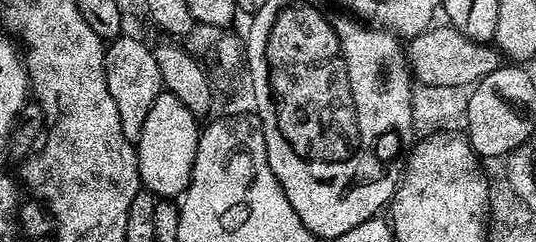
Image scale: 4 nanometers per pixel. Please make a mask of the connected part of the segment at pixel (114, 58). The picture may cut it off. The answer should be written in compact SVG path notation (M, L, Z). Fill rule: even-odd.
M119 35L107 45L104 69L110 98L114 98L114 106L118 106L118 118L122 118L122 134L126 134L128 140L135 142L140 139L142 126L146 123L146 114L150 114L150 106L154 106L154 98L158 98L164 88L158 62L154 58L152 48L145 41Z

